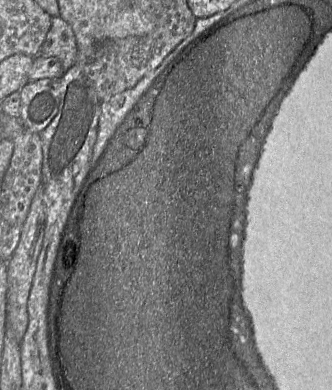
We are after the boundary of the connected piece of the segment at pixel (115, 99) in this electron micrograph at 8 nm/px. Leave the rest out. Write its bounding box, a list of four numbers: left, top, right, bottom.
[92,66,165,168]

